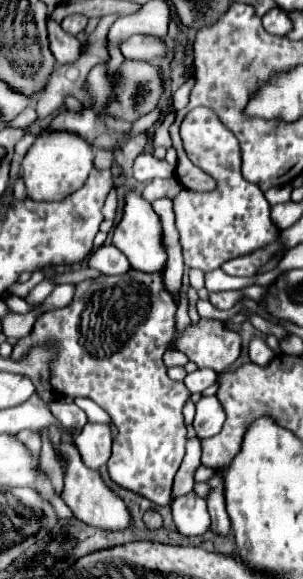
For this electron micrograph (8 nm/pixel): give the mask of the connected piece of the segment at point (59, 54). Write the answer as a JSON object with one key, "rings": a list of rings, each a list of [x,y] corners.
{"rings":[[[49,20],[49,42],[57,64],[75,62],[75,58],[79,58],[81,54],[81,42],[75,36],[61,30],[61,26],[53,20]]]}

